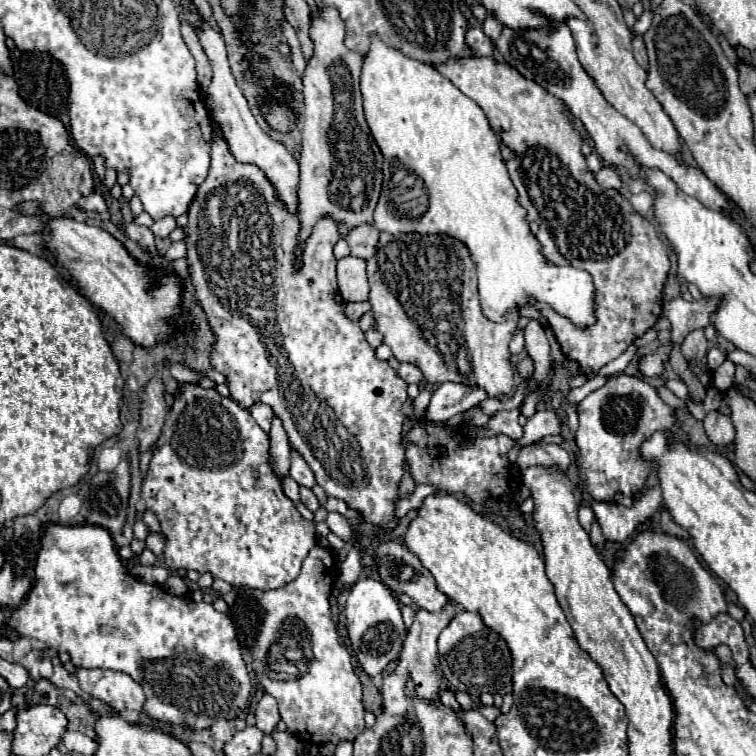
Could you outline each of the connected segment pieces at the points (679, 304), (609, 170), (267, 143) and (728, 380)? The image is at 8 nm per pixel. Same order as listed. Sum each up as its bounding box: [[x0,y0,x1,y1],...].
[[664,297,718,343],[594,167,622,189],[200,23,298,213],[714,359,734,393]]

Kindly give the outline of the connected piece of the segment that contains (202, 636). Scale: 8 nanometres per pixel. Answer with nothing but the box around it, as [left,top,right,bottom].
[8,523,252,729]

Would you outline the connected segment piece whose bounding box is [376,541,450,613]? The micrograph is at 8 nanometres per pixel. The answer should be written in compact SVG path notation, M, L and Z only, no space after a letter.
M388 541L388 543L380 543L380 547L376 549L376 571L380 575L380 581L392 589L394 593L406 593L414 603L416 607L420 609L426 609L430 613L436 613L440 611L444 605L450 603L450 599L438 591L436 587L436 581L432 577L432 573L420 563L420 559L416 555L412 555L404 545L400 543L394 543L394 541Z

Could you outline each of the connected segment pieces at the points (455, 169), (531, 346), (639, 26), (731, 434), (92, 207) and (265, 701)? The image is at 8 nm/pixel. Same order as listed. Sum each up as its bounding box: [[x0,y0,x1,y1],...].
[[362,35,596,329],[524,319,550,383],[632,11,652,37],[704,411,736,445],[74,191,108,213],[256,695,280,733]]

